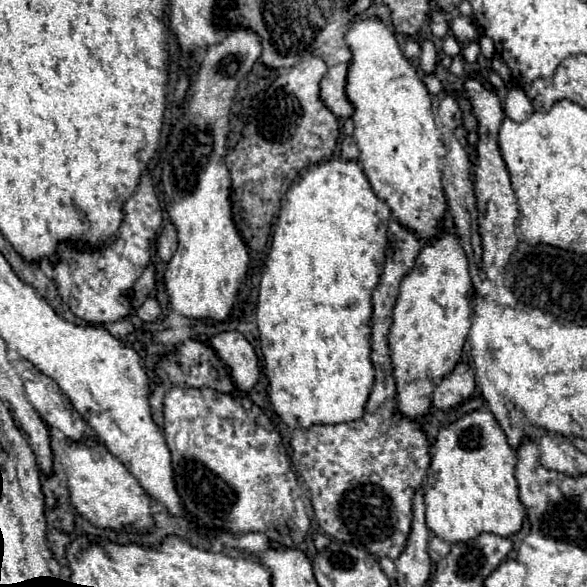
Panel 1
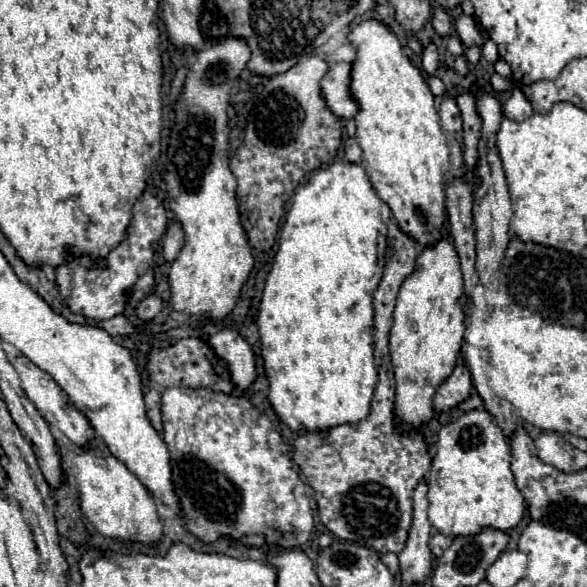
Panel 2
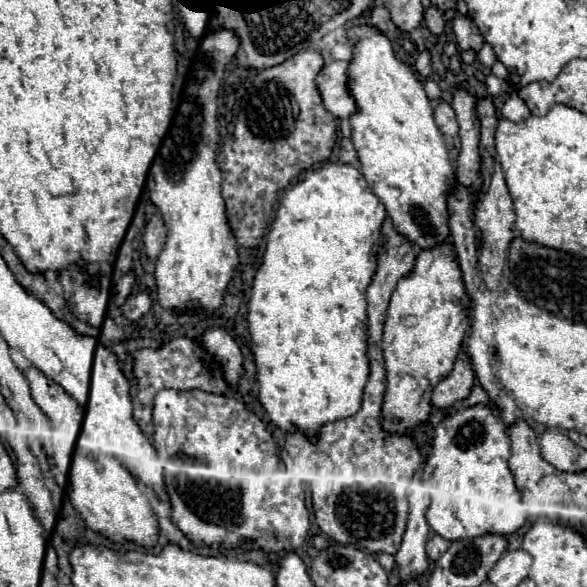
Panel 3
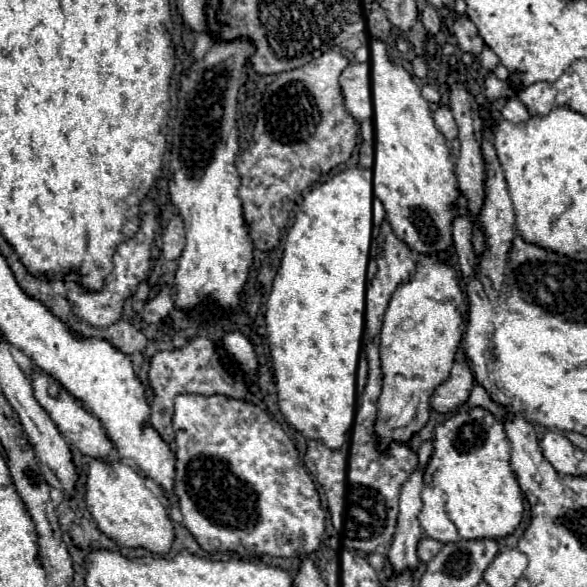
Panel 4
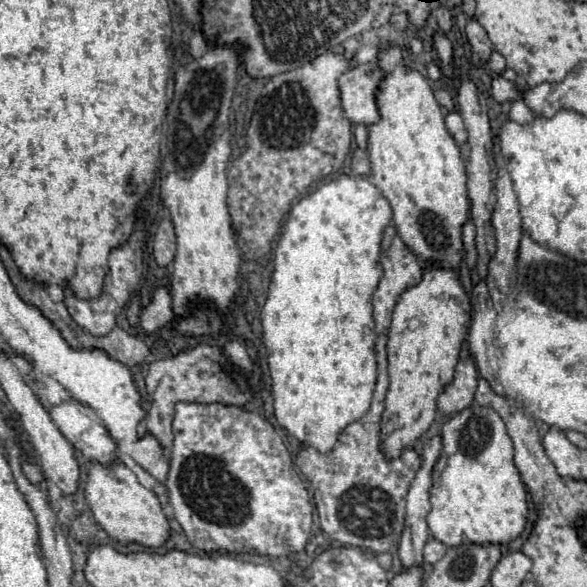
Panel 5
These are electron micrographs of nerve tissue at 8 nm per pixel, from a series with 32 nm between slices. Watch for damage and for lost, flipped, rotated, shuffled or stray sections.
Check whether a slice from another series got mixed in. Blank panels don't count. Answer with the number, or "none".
none

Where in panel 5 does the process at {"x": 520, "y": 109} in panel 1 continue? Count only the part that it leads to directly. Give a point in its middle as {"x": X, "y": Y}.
{"x": 521, "y": 114}

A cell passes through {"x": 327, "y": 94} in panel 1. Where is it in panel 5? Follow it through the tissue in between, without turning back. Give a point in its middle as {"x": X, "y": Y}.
{"x": 360, "y": 85}

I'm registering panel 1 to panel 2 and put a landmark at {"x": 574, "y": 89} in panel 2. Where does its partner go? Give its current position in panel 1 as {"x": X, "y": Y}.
{"x": 573, "y": 87}

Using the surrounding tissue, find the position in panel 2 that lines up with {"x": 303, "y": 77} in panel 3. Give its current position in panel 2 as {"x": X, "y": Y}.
{"x": 310, "y": 82}

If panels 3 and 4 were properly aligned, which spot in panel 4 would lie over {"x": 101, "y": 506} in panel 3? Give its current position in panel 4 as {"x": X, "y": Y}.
{"x": 113, "y": 508}

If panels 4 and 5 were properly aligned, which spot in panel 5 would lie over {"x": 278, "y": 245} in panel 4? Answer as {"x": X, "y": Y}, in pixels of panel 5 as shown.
{"x": 268, "y": 254}

